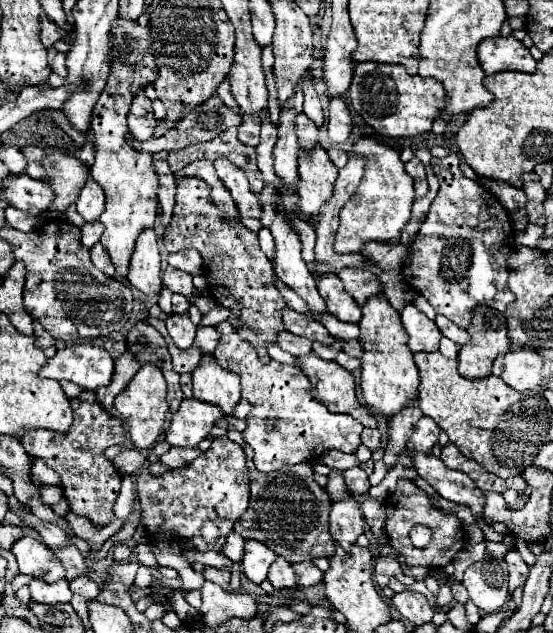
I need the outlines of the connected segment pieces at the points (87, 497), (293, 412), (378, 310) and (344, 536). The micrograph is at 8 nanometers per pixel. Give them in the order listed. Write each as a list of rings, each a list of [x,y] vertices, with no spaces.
[[[83,390],[77,398],[71,400],[73,408],[73,426],[67,434],[55,434],[55,432],[27,432],[27,436],[21,440],[27,454],[33,458],[43,458],[49,468],[53,468],[61,476],[61,488],[69,502],[71,512],[79,516],[87,516],[91,522],[105,526],[109,524],[113,514],[113,502],[121,488],[121,474],[115,470],[113,462],[105,458],[105,448],[111,444],[123,442],[123,422],[111,412],[105,412],[101,404],[97,404],[97,398],[93,392]]]
[[[237,332],[222,335],[213,356],[225,370],[239,374],[243,398],[253,406],[243,438],[255,450],[253,460],[257,470],[271,472],[297,462],[315,462],[327,450],[337,448],[341,452],[355,452],[361,444],[359,434],[363,424],[349,414],[333,414],[321,406],[311,394],[307,376],[297,366],[275,360],[261,364],[255,346]]]
[[[373,296],[363,306],[363,318],[359,322],[361,336],[359,342],[363,344],[363,358],[361,358],[361,390],[367,406],[375,414],[383,414],[387,420],[399,414],[403,408],[417,400],[417,390],[421,384],[419,368],[413,362],[413,352],[407,346],[407,332],[401,324],[401,316],[397,310],[391,308],[385,296]]]
[[[349,498],[343,502],[333,502],[329,524],[331,524],[333,540],[341,548],[349,550],[365,530],[365,518],[361,516],[359,502],[355,498]]]

